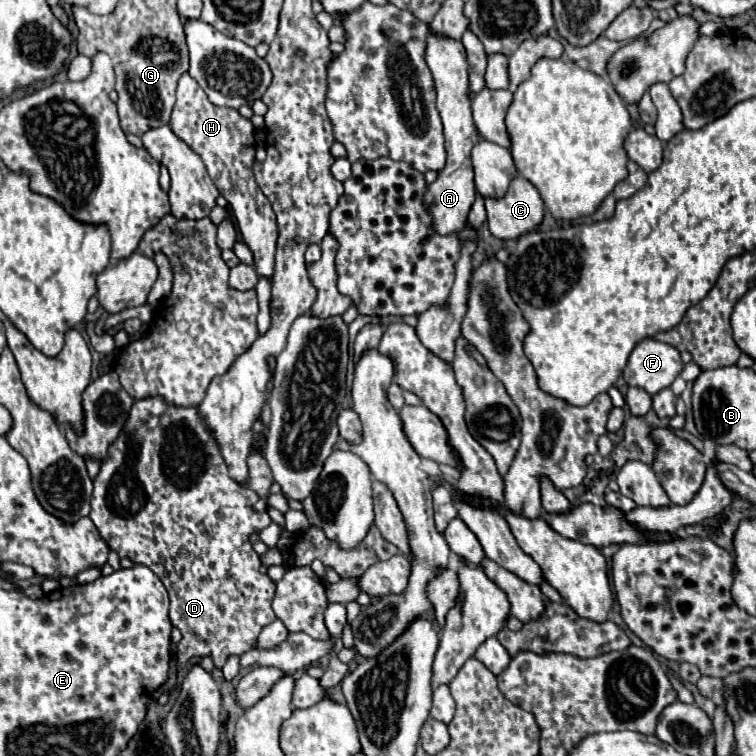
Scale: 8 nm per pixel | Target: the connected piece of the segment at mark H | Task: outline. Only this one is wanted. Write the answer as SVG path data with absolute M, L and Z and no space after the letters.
M184 73L178 81L176 91L176 105L170 119L170 129L194 151L202 157L210 179L218 187L220 195L228 201L230 213L236 219L240 235L244 243L254 253L254 263L258 275L272 277L274 273L274 253L276 253L276 239L278 239L278 223L276 215L260 191L256 177L254 177L254 151L256 151L256 137L252 121L244 119L238 111L230 107L214 107L200 85Z

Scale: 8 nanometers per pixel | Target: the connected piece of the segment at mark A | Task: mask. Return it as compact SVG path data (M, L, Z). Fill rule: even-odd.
M428 33L426 41L426 63L432 71L436 93L438 93L438 111L444 123L444 139L448 161L446 167L438 173L438 179L428 185L424 193L424 205L432 215L432 229L438 235L450 235L464 227L464 219L468 217L470 205L474 201L474 173L470 163L470 149L478 143L478 133L470 113L470 97L468 97L468 63L464 55L464 45L458 39L448 39L444 35Z

